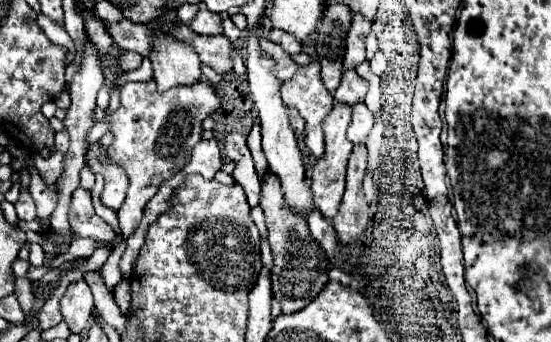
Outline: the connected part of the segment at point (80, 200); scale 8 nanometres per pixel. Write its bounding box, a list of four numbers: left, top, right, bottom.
[69,186,115,242]

